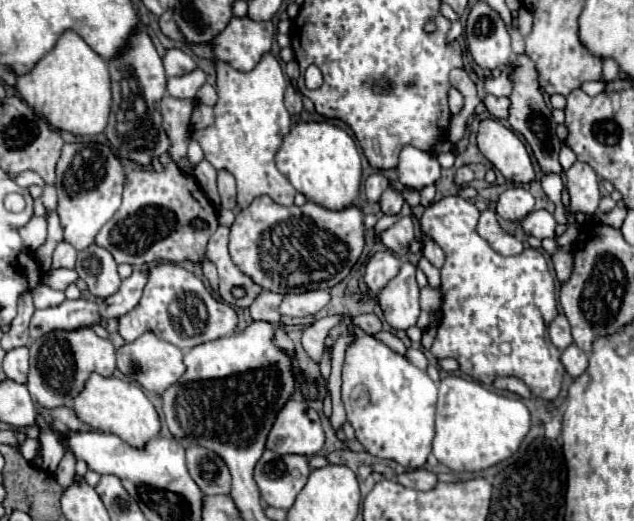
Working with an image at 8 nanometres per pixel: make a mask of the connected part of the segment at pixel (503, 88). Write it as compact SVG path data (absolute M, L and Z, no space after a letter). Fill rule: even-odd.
M504 69L498 79L494 79L494 77L492 77L492 79L482 77L482 81L484 81L486 93L492 93L492 95L496 95L496 97L508 95L508 93L512 91L512 83L510 83L510 79L508 79L508 69Z

